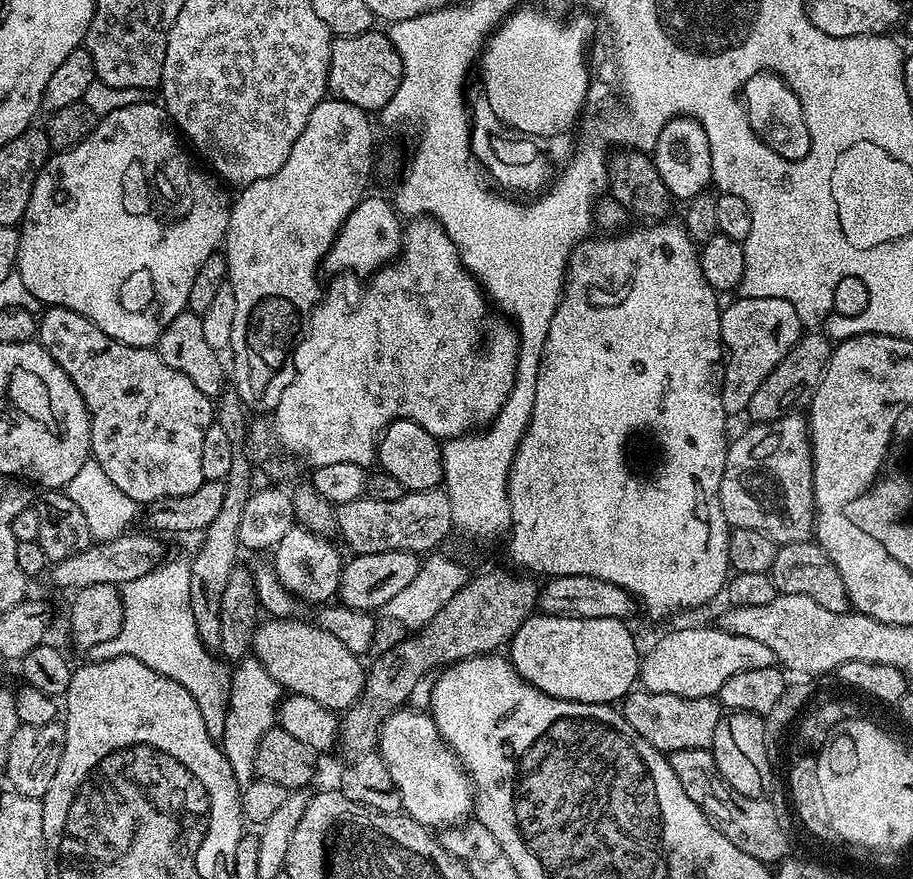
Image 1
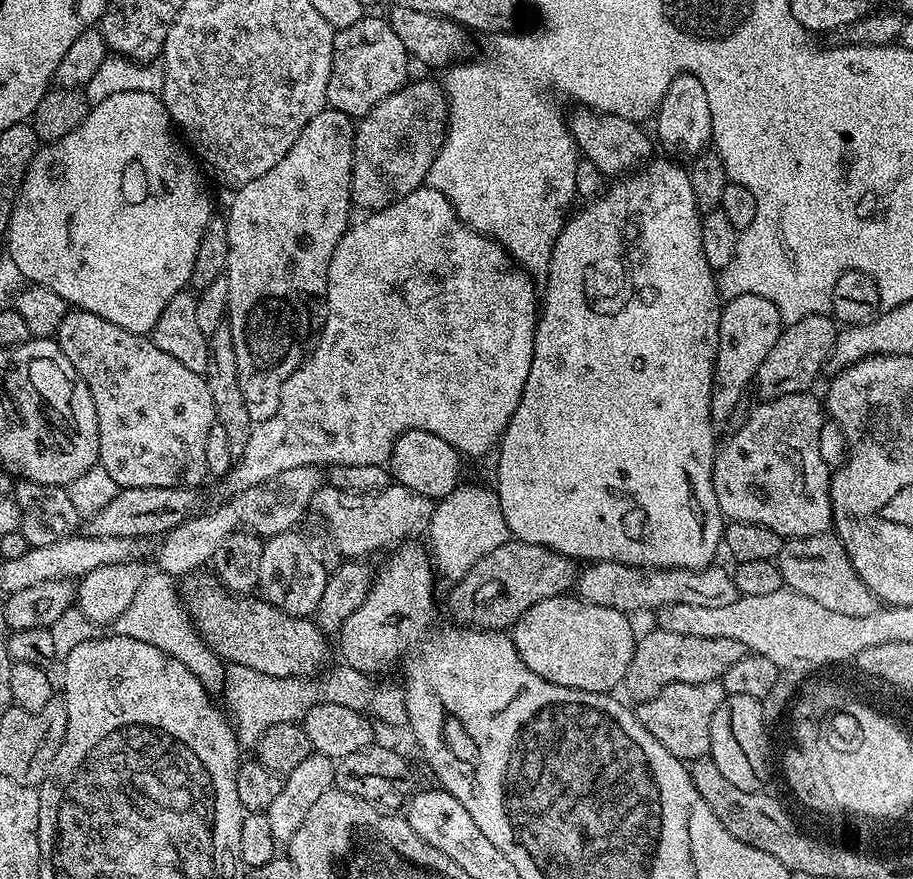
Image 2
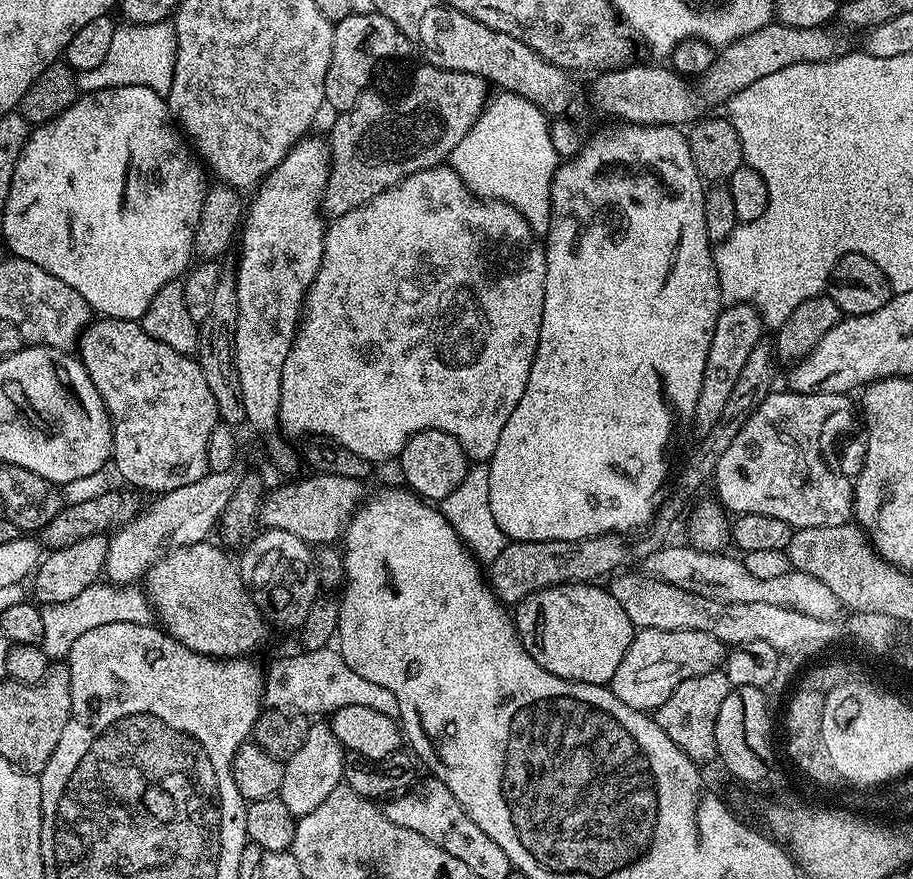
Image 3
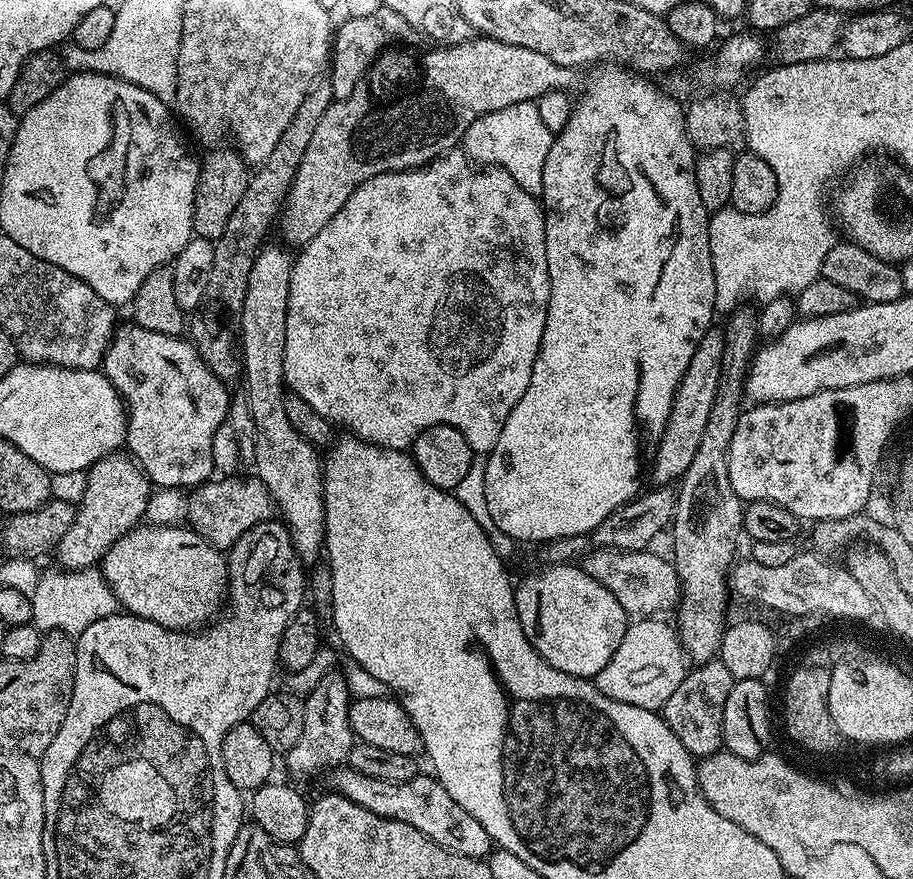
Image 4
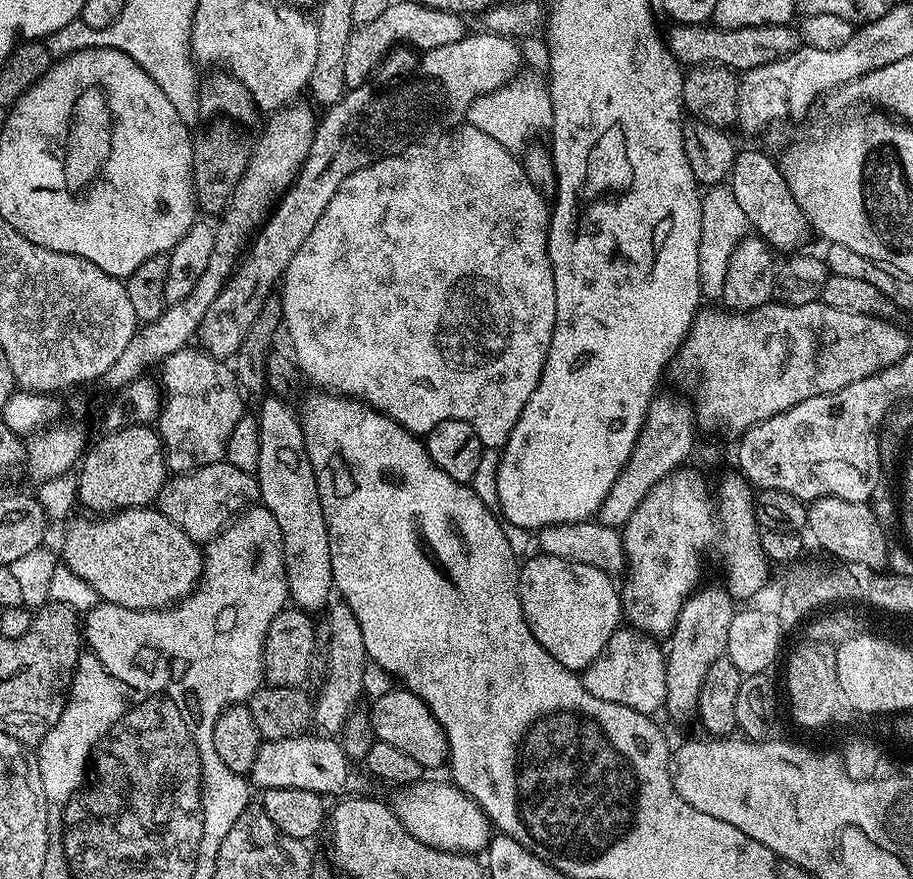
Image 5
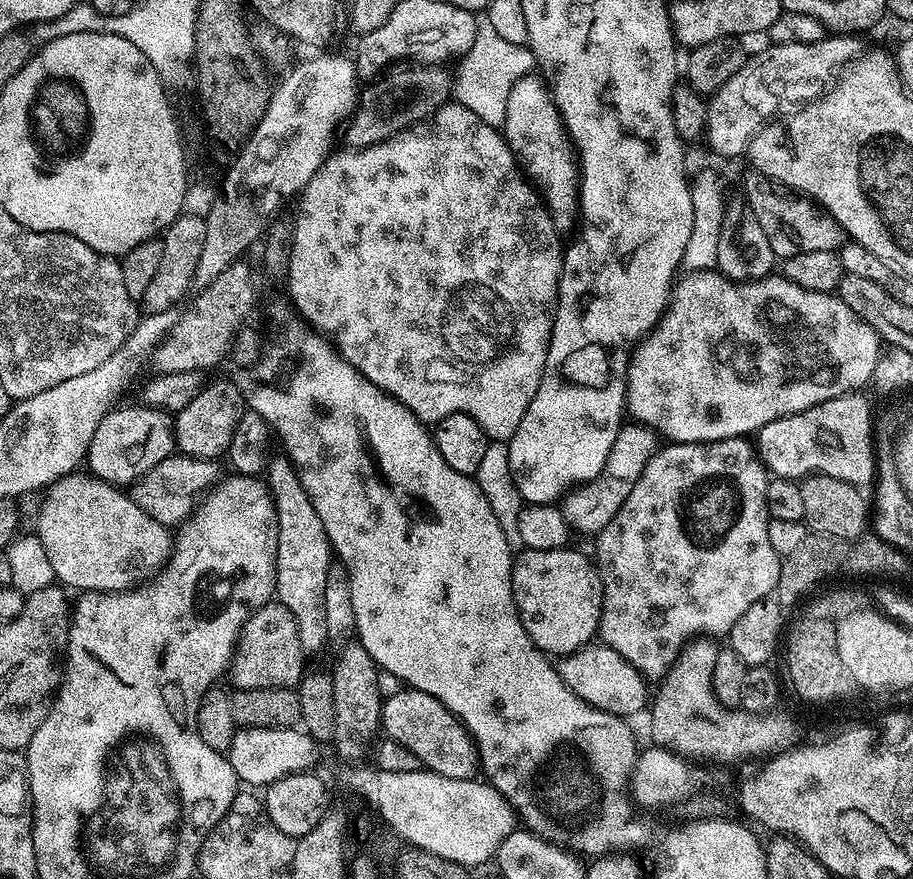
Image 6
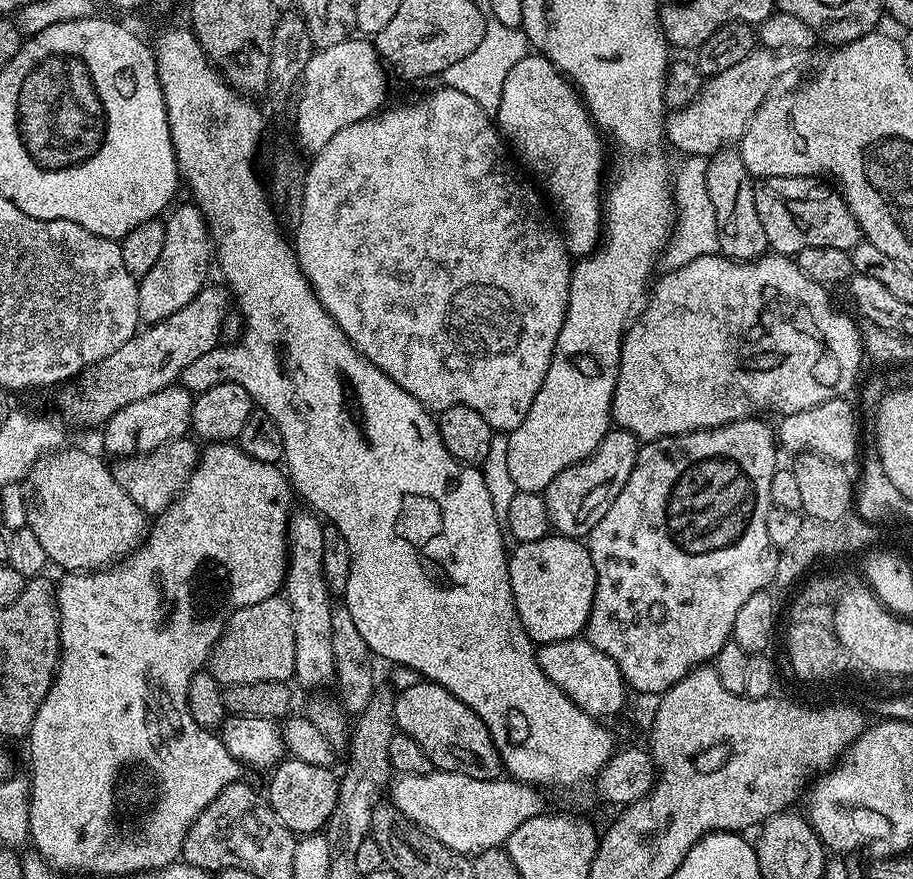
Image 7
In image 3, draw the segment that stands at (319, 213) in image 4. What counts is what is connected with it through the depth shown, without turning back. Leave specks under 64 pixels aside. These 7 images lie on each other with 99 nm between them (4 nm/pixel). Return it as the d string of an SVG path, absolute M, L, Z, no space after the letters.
M360 93L358 102L349 112L341 112L332 124L332 136L327 137L328 149L332 151L332 169L324 191L323 211L329 217L335 218L370 202L378 194L400 181L400 172L408 176L416 172L416 164L408 164L408 168L400 168L400 164L388 164L388 168L360 168L356 164L356 140L360 140L360 132L372 124L380 116L380 108L376 108L376 96Z

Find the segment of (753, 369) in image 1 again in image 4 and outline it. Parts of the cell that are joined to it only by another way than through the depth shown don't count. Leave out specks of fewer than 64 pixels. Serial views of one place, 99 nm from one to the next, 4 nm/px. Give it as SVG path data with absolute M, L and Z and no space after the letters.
M713 326L698 342L694 358L690 358L688 373L682 378L678 390L672 399L672 409L666 413L668 420L664 424L664 433L660 436L660 445L656 448L656 465L652 468L652 484L672 486L681 476L690 470L694 454L698 454L698 445L702 443L702 433L706 431L706 422L710 419L710 410L714 410L714 398L718 394L718 378L722 374L722 352L724 337L719 327Z

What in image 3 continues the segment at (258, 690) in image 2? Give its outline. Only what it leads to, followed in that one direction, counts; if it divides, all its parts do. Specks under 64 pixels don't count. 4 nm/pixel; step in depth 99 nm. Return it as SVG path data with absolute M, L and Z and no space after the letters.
M329 646L314 651L297 653L280 658L267 667L264 677L264 704L267 707L290 709L307 716L314 716L314 714L322 712L331 714L341 709L342 706L370 706L378 713L386 714L387 717L392 719L399 717L398 700L394 694L387 690L386 686L375 685L374 682L367 681L366 678L350 669L350 666L346 665L346 660L342 658L339 649Z

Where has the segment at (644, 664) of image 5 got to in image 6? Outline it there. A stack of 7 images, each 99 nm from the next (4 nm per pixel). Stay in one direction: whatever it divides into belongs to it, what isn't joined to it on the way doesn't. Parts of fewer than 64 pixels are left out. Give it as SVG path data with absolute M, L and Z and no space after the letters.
M593 642L577 652L572 652L563 657L558 664L560 676L590 706L598 710L606 710L615 716L633 718L640 711L645 711L646 705L650 700L649 681L644 673L624 658L618 650L614 650L603 642Z

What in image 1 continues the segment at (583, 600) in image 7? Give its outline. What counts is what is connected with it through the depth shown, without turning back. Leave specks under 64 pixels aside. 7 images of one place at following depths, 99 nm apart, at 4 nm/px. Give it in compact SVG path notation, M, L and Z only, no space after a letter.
M533 614L528 619L521 622L518 630L513 634L510 641L510 659L513 666L516 667L516 673L522 677L530 686L534 686L542 694L550 694L554 698L562 698L570 702L590 702L591 704L611 704L623 701L629 692L637 687L638 677L640 675L640 662L642 659L641 649L636 649L636 640L632 637L632 632L627 628L624 620L615 620L614 618L566 618L565 616L546 616L543 614Z

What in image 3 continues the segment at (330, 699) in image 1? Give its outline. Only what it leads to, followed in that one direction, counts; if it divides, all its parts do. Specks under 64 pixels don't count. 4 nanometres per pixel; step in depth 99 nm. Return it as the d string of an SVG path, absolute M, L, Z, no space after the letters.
M212 543L187 544L184 548L175 548L173 552L167 552L148 572L146 595L155 615L158 618L160 616L164 631L178 642L182 642L182 646L203 656L248 658L267 638L270 625L249 594L240 573L239 563L233 557L231 560L226 554L228 552L219 543Z

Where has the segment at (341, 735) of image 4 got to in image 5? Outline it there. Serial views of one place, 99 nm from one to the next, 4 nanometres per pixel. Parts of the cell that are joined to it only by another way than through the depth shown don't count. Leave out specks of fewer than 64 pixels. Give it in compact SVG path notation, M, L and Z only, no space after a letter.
M336 598L327 605L326 622L330 626L330 634L326 638L328 644L328 665L324 668L324 681L320 684L312 706L312 724L321 733L336 734L347 722L347 718L357 707L356 699L361 698L363 688L363 668L368 664L366 642L362 642L362 630L345 600Z

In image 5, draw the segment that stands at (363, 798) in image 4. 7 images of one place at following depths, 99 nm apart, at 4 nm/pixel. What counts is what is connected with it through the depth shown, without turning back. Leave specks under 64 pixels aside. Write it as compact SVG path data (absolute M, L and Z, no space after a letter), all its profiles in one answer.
M328 734L308 735L264 740L250 771L251 783L255 787L257 784L260 790L306 790L316 792L321 798L344 798L349 794L363 793L365 773L344 753L341 741Z

